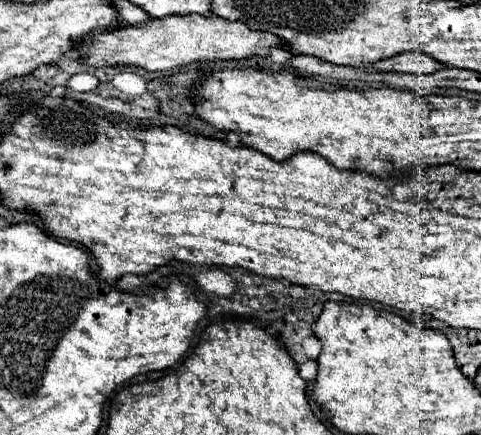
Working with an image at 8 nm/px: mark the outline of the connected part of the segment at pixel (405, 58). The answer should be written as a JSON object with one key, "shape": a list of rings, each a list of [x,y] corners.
{"shape":[[[404,52],[368,66],[368,70],[378,70],[378,72],[410,72],[410,74],[432,74],[442,68],[444,64],[440,66],[438,60],[422,52]]]}

